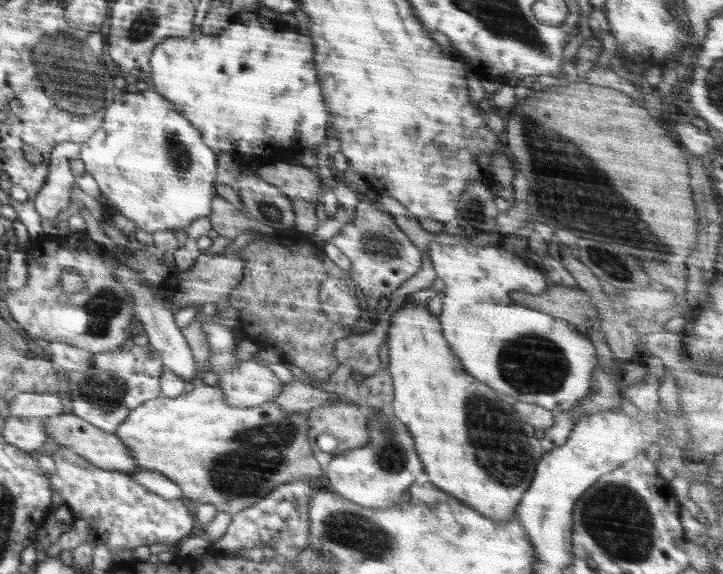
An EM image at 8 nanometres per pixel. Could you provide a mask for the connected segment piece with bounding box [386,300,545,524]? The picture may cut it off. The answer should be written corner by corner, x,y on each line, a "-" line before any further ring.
414,300
410,304
404,302
404,306
392,317
386,342
394,386
394,399
388,410
412,436
429,482
452,497
456,496
462,503
468,504
468,508
496,520
496,524
508,522
516,513
518,503
528,490
537,464
545,453
536,430
520,420
512,404
496,402
500,398
497,390
488,388
463,370
444,339
438,316
431,314
426,304
414,304

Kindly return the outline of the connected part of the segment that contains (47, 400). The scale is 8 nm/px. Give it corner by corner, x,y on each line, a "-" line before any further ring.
24,392
8,401
10,416
52,417
64,413
60,393

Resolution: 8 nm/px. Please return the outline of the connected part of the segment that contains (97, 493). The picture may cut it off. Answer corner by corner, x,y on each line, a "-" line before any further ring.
68,448
48,450
56,464
56,471
48,475
50,488
58,492
63,504
72,512
73,523
72,528
60,535
47,554
57,554
63,549
72,551
84,542
100,542
111,553
133,551
138,546
174,544
178,546
176,554
179,554
182,538
195,534
193,507
184,498
166,500
130,479
127,473
104,470

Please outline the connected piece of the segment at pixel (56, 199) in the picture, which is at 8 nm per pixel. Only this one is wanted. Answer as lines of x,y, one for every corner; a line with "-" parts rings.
63,142
52,149
48,178
34,200
40,218
53,220
69,213
70,201
75,201
72,195
75,178
69,160
78,157
79,152
80,143
77,142

